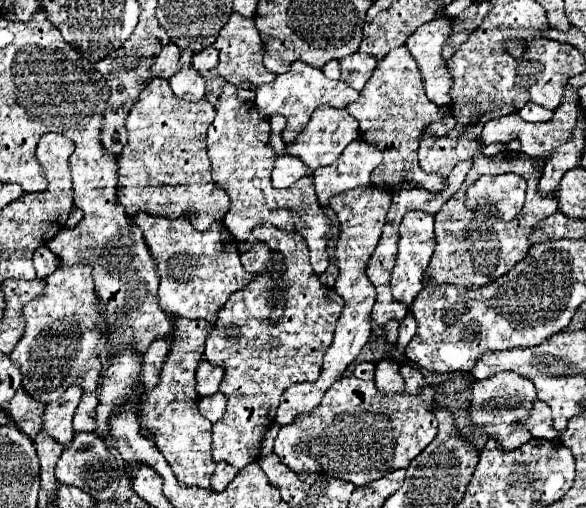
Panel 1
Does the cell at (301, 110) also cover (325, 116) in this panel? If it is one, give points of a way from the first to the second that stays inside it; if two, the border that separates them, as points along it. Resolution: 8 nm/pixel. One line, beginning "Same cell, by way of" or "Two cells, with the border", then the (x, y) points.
Two cells, with the border (286, 144), (294, 143), (297, 140), (297, 137), (304, 131), (304, 128), (310, 121), (312, 112), (317, 107), (333, 106), (336, 108), (345, 108)

